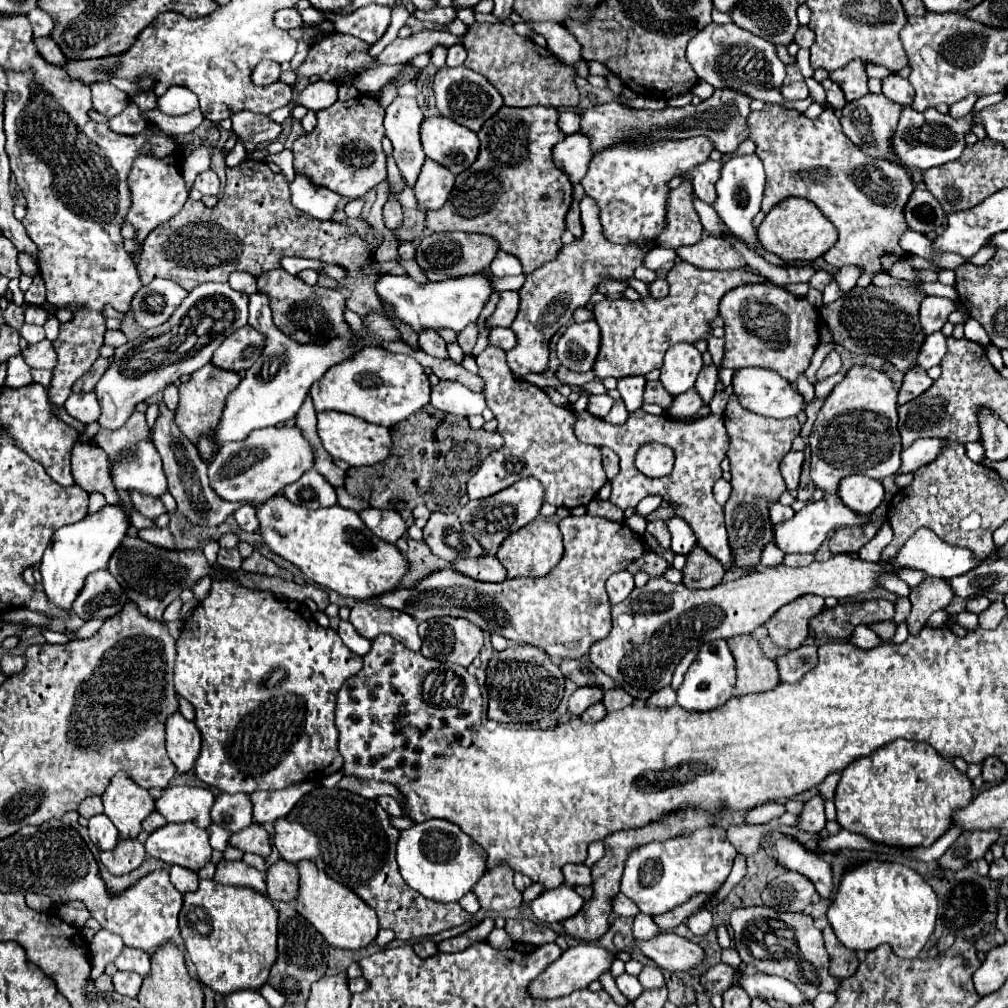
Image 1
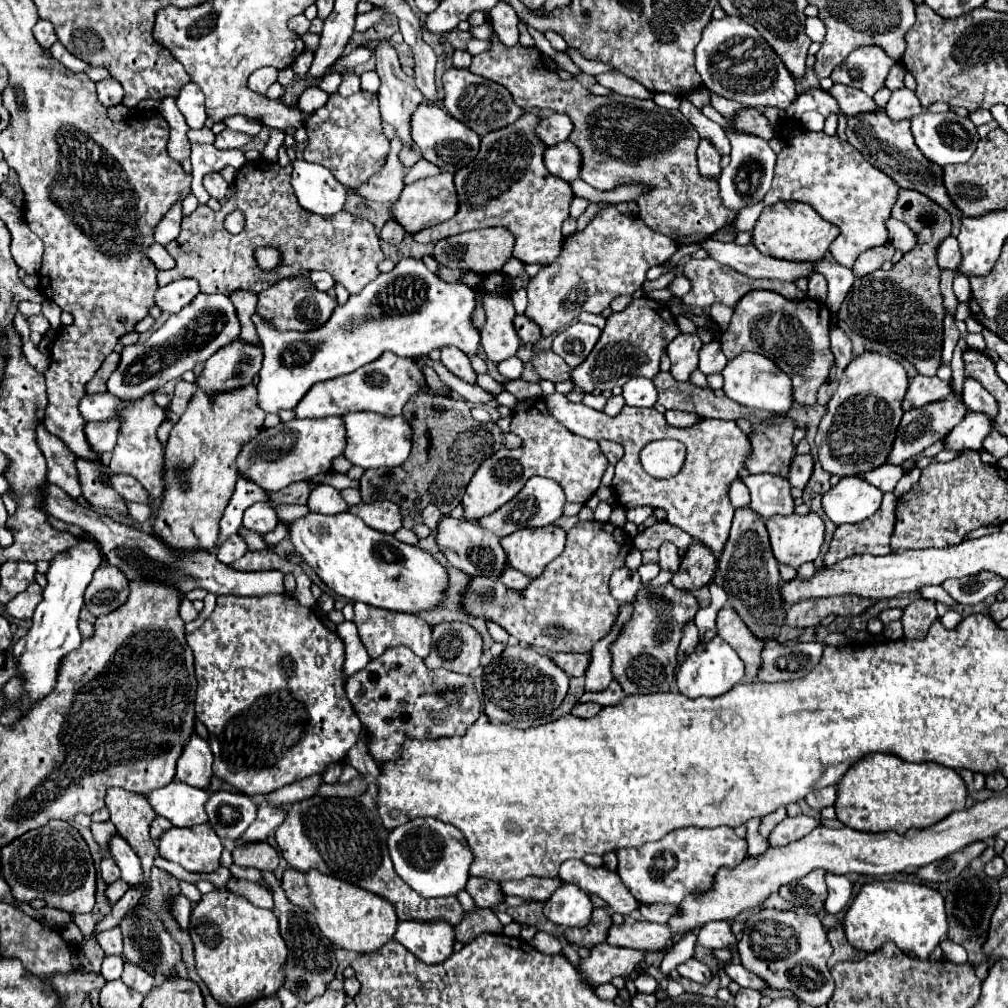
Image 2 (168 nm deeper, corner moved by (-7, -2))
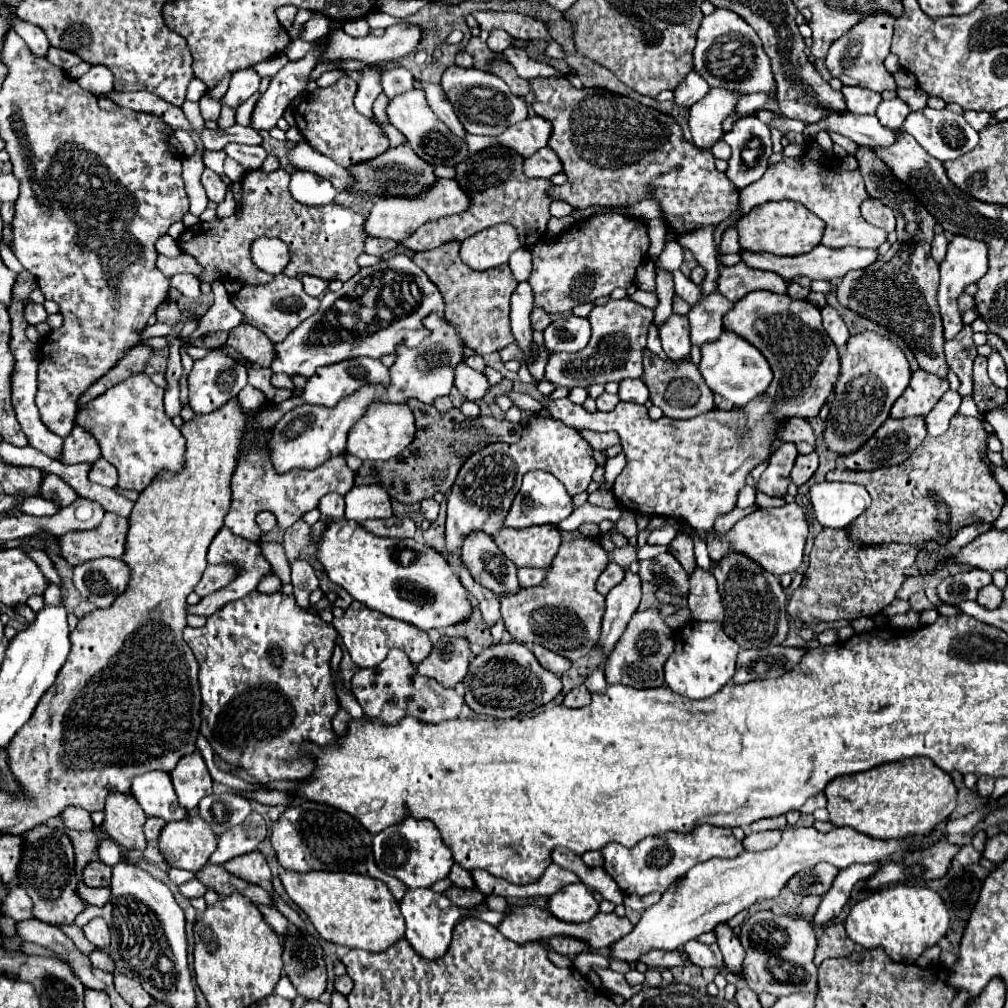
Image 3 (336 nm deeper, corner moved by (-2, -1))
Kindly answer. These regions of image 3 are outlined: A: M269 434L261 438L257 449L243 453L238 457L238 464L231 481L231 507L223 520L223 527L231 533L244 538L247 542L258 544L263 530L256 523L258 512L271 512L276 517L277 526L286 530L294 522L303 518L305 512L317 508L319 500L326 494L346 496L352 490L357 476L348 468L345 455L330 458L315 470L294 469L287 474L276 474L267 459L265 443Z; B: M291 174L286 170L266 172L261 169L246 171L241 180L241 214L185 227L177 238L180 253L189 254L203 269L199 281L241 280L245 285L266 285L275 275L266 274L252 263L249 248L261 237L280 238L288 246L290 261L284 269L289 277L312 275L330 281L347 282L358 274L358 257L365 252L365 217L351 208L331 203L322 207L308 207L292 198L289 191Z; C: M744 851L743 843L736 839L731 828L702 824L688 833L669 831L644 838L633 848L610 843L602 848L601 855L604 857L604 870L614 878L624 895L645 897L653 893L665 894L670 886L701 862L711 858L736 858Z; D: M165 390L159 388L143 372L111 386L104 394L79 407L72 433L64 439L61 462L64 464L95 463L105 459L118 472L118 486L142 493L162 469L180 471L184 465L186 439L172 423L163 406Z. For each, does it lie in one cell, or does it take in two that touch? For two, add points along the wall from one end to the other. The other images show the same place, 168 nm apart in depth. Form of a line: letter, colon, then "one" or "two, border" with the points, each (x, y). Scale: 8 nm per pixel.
A: one
B: one
C: one
D: two, border (75, 425), (81, 425), (96, 438), (101, 458)

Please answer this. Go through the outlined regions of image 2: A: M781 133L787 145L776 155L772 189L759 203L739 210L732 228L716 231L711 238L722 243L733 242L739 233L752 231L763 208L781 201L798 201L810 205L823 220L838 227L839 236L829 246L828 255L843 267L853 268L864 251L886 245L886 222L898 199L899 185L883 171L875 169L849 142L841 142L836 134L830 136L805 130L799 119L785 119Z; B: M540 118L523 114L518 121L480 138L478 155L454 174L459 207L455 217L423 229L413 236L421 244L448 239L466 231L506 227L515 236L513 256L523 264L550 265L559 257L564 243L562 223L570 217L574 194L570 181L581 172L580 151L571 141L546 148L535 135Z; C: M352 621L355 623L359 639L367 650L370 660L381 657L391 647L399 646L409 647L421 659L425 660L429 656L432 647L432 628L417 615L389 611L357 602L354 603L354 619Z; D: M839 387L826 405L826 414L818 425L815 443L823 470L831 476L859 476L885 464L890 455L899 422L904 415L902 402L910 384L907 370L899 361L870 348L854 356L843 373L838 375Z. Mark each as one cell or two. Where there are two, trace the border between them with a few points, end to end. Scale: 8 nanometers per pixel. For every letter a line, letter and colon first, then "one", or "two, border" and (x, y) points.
A: one
B: two, border (546, 148), (542, 153), (544, 166), (553, 175), (569, 183)
C: one
D: one

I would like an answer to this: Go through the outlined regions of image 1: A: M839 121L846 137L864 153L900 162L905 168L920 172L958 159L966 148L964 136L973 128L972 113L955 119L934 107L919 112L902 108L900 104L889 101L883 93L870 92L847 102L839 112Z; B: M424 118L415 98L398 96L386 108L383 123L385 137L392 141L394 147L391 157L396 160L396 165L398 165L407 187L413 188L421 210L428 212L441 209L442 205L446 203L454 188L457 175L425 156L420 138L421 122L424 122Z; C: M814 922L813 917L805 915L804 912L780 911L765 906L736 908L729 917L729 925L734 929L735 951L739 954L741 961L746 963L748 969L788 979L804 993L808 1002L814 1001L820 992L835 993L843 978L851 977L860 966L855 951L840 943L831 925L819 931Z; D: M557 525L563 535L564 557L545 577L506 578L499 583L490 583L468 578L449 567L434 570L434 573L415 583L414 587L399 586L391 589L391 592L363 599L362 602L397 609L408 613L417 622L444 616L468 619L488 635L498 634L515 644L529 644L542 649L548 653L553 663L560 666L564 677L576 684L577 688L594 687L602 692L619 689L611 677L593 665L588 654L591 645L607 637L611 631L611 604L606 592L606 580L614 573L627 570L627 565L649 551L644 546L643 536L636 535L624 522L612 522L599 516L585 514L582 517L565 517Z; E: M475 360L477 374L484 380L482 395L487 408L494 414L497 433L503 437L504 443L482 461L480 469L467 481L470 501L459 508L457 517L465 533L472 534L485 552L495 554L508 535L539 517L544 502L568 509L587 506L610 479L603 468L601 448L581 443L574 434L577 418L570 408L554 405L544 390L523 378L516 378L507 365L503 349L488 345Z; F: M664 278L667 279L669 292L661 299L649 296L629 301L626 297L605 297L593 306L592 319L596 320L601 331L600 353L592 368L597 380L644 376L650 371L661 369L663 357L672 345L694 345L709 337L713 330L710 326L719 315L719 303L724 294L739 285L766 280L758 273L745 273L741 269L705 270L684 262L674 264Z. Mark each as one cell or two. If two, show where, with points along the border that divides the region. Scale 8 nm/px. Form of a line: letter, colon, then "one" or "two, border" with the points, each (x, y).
A: two, border (902, 108), (894, 132), (888, 140), (891, 152), (899, 161)
B: two, border (426, 157), (419, 172), (413, 187)
C: two, border (823, 931), (822, 939), (828, 956), (829, 972), (834, 976), (842, 978)
D: two, border (587, 655), (578, 658), (568, 658), (558, 664)
E: two, border (470, 500), (489, 496), (520, 478), (533, 476), (542, 486), (545, 501)
F: one

